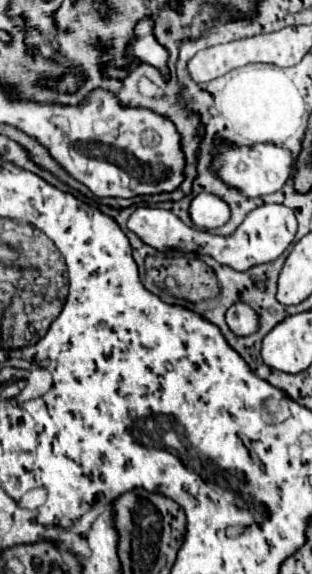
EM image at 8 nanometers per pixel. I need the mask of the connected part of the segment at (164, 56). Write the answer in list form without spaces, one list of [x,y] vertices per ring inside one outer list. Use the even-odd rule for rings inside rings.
[[[150,17],[142,19],[134,27],[134,39],[126,47],[126,59],[128,61],[140,61],[156,67],[162,77],[170,79],[170,69],[166,67],[170,57],[170,51],[162,47],[154,37],[154,21]]]

